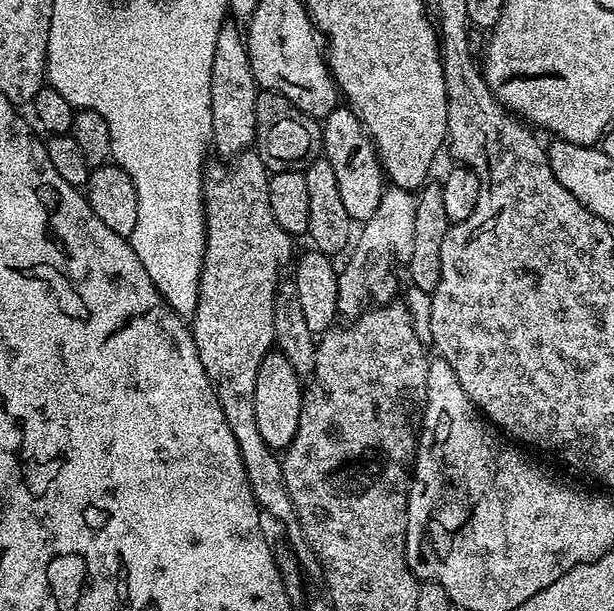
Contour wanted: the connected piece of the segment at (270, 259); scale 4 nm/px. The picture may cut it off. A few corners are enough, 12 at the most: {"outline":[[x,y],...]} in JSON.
{"outline":[[257,150],[202,180],[200,365],[248,485],[312,553],[256,426],[256,369],[295,240]]}

